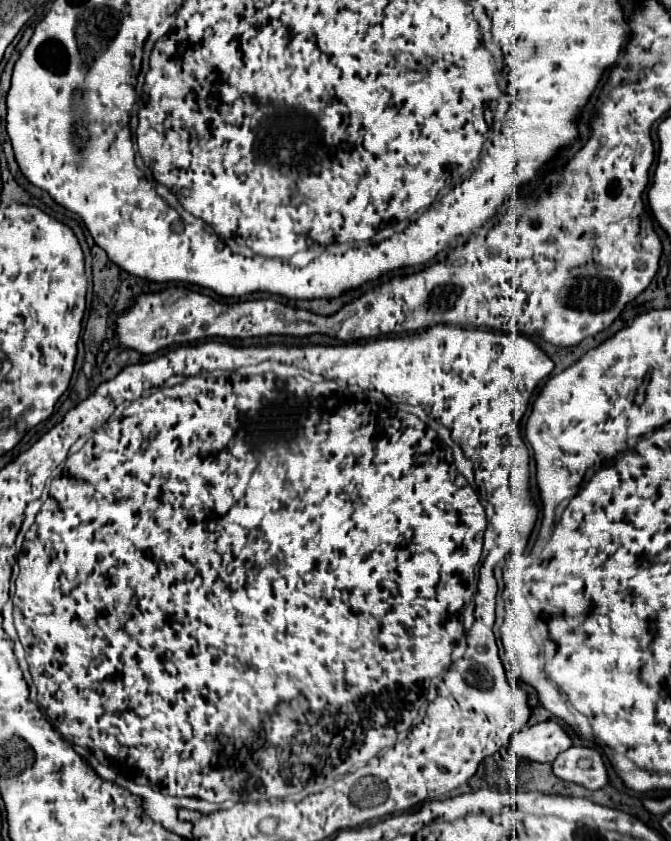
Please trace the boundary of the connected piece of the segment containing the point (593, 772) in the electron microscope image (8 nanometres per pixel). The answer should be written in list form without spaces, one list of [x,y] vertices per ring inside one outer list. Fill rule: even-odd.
[[[571,746],[553,762],[553,772],[561,780],[581,784],[589,790],[599,790],[609,782],[601,754],[587,746]]]

